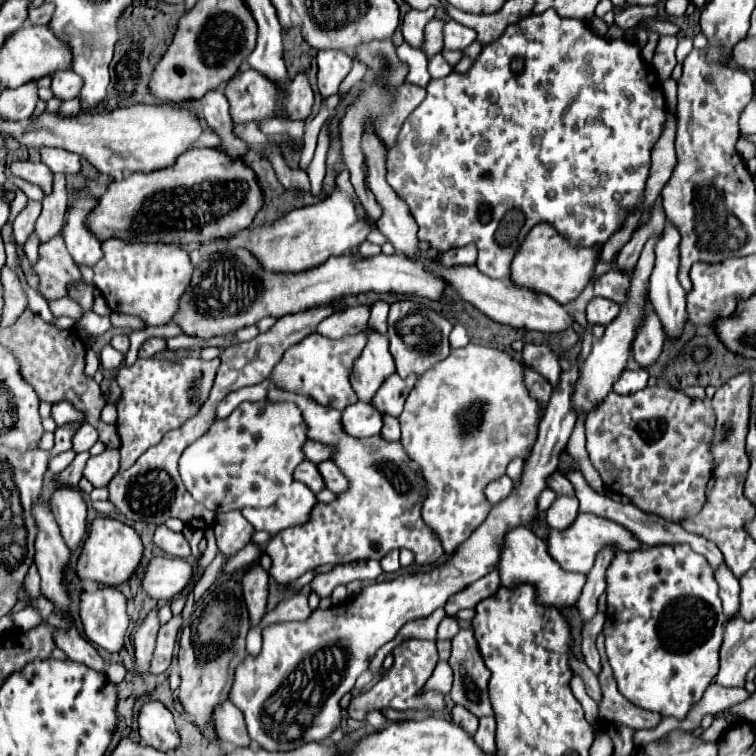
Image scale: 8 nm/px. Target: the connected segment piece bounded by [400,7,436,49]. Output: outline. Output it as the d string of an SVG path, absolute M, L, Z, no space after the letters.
M428 7L424 11L418 11L418 9L410 9L406 15L404 15L404 21L400 25L402 29L402 35L404 35L404 41L414 47L414 49L422 49L424 47L424 27L426 23L434 17L436 13L436 7Z

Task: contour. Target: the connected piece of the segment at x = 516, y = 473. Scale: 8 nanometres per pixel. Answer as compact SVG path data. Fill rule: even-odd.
M516 457L516 459L512 459L512 461L510 461L507 467L506 475L516 482L522 474L523 467L524 461L522 461L520 457Z

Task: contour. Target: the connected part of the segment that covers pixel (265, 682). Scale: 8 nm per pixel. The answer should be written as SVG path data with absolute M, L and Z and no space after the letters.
M574 363L572 371L564 371L560 377L560 389L552 393L552 399L548 403L546 415L540 421L538 427L538 439L532 447L532 453L526 461L524 477L522 483L518 485L516 491L510 493L504 501L494 505L486 517L486 521L454 551L452 559L428 573L418 573L418 575L404 575L392 581L384 583L372 583L362 589L362 593L356 599L344 601L340 605L334 605L330 609L316 609L306 621L284 621L284 623L270 623L262 631L262 651L258 657L246 655L244 663L238 665L234 685L230 691L230 701L244 713L248 735L254 743L258 743L266 751L292 751L302 747L304 743L310 741L324 741L330 733L334 733L340 723L342 723L342 709L340 709L340 699L354 689L356 679L368 669L368 661L372 661L374 653L388 641L396 637L400 627L418 617L428 617L432 611L438 607L444 607L450 595L462 591L470 583L478 581L480 577L488 575L498 559L500 559L500 543L504 535L518 525L530 525L536 515L536 499L542 489L546 489L546 477L552 475L558 469L558 455L566 449L566 443L570 439L570 433L576 425L576 407L572 403L574 395L574 385L578 379L578 365Z

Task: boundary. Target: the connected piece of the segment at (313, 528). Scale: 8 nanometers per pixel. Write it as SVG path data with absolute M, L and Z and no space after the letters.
M278 385L268 387L266 401L294 401L298 409L302 409L308 439L330 445L334 449L332 461L348 479L348 489L336 495L332 503L316 503L306 523L280 531L270 539L266 553L272 559L270 575L278 583L292 583L302 573L326 563L338 565L357 560L380 561L394 549L406 548L412 551L414 565L418 567L432 565L444 555L440 541L420 517L426 483L422 477L418 477L418 473L412 471L410 465L404 463L408 455L404 453L400 441L386 441L382 437L354 439L344 433L340 413L336 409L326 409L326 405L318 405L316 401L310 401L310 397L302 397L302 393L278 389Z

